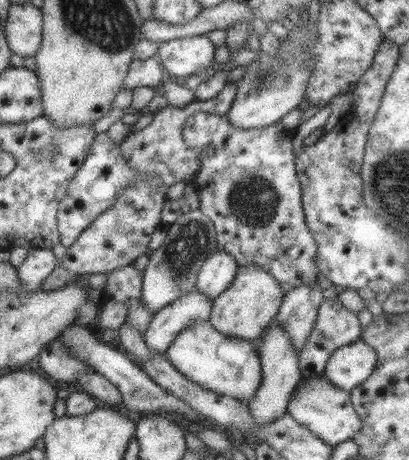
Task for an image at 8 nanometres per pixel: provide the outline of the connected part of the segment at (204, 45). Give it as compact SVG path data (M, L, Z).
M193 36L160 42L156 53L166 74L187 78L211 65L214 49L206 36Z

